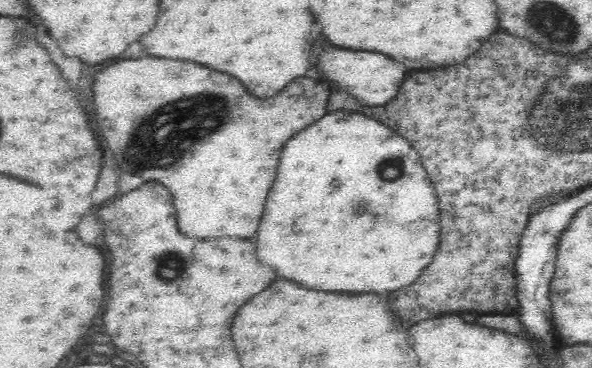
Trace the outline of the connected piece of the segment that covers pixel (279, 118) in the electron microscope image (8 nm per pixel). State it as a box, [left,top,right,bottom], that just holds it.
[93,57,329,239]

